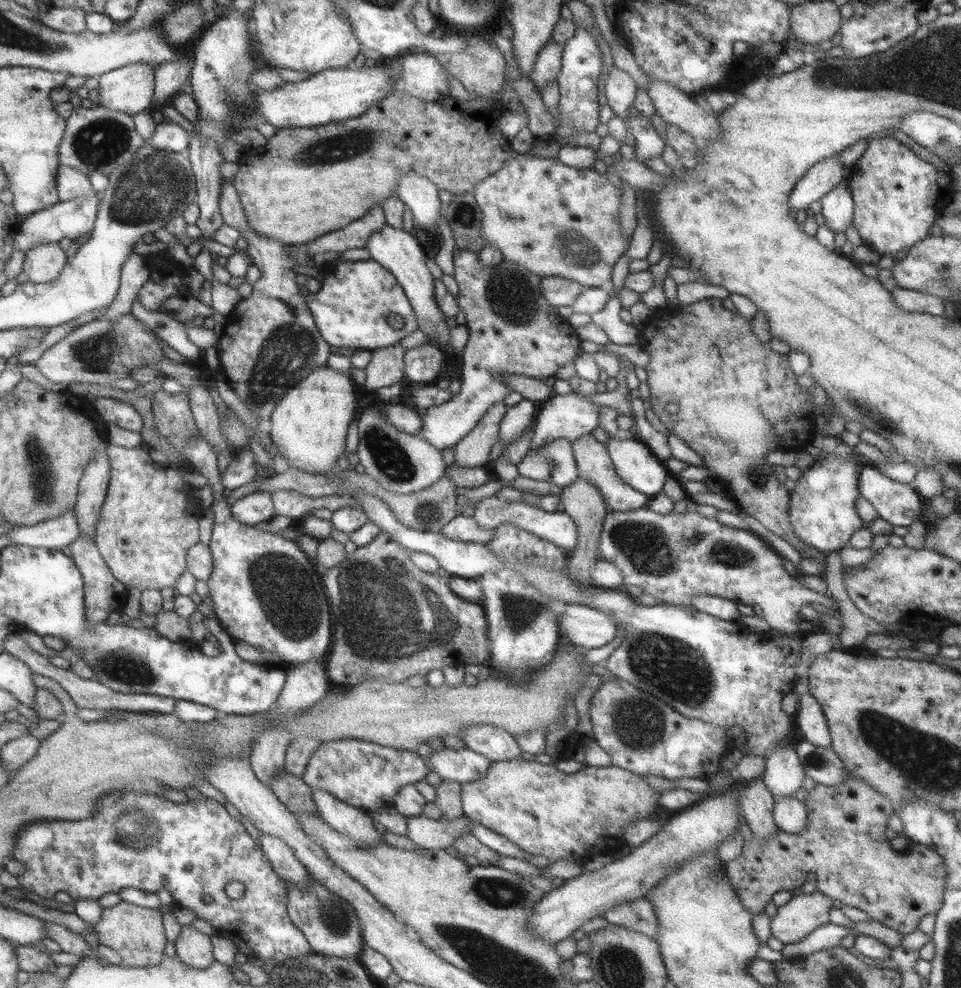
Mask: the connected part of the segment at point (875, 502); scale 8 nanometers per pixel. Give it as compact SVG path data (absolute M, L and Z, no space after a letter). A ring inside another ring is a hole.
M866 463L858 475L859 495L871 504L877 517L892 527L907 527L920 520L922 498L909 484L896 482Z

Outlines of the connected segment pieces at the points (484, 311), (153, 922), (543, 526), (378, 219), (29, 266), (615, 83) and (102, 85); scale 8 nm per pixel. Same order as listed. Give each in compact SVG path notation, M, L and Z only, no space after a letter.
M456 249L452 254L454 265L452 275L458 284L456 301L465 317L468 338L461 350L460 390L443 404L429 407L421 415L419 437L439 451L443 448L452 448L477 424L489 406L504 400L511 390L503 382L503 373L520 374L536 379L555 376L561 366L573 362L580 347L580 339L574 328L557 314L555 306L547 304L545 298L541 296L540 276L531 274L518 265L505 263L504 260L495 267L485 269L479 263L476 252L471 250Z
M119 901L111 908L102 908L99 921L93 924L99 945L114 951L124 966L149 967L160 964L164 956L166 939L162 914L157 908L137 906L126 901Z
M500 495L489 496L476 502L473 516L474 522L484 530L495 529L498 525L508 523L512 526L524 529L526 532L549 542L551 545L558 546L561 549L573 550L577 543L577 532L573 520L565 512L545 512L531 506L523 501L512 502L503 501Z
M375 203L373 207L369 207L367 213L346 224L343 228L323 234L319 238L309 240L303 245L307 247L307 255L310 261L315 253L318 252L337 252L342 253L349 249L360 249L365 247L369 235L373 231L379 231L385 225L384 212L382 205Z
M43 242L27 248L24 252L23 272L29 282L55 280L66 262L65 252L57 242Z
M611 67L605 80L606 104L618 118L626 117L627 119L623 119L626 124L630 118L627 109L633 106L636 92L636 83L629 74L617 67Z
M132 63L99 75L97 106L131 116L149 111L153 100L153 71L149 64Z

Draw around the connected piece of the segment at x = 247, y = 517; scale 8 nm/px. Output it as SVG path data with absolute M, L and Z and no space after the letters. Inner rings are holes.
M260 491L235 500L230 512L237 523L251 527L259 522L270 521L275 516L270 494Z

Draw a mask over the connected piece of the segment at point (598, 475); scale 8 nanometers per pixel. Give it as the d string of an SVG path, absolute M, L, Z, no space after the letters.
M582 434L573 440L571 448L578 477L593 484L612 511L630 512L649 505L651 498L631 489L617 477L606 450L606 443L598 442L591 434Z

